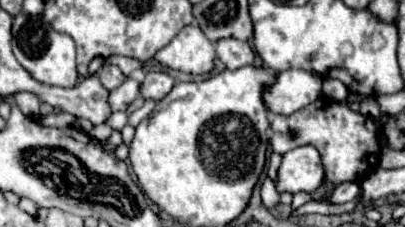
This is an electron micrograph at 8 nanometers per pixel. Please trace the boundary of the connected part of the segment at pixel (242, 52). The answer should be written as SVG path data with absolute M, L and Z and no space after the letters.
M219 39L215 43L215 49L217 49L217 57L231 71L235 71L239 67L245 67L245 65L251 65L253 59L255 59L255 51L251 49L251 45L247 41L239 41L239 39Z

